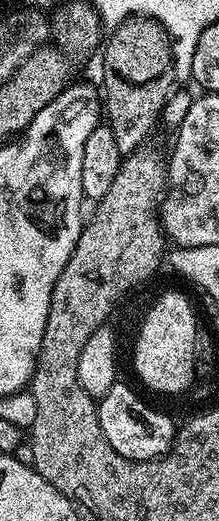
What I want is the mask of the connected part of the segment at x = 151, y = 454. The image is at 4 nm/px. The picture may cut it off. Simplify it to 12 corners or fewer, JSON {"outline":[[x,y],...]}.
{"outline":[[118,382],[97,400],[103,438],[128,460],[158,460],[175,439],[165,412]]}

